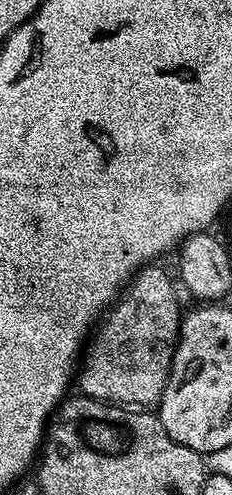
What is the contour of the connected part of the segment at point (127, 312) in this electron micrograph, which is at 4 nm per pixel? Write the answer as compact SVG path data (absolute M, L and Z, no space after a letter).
M158 264L143 266L121 291L117 301L109 307L108 313L89 339L88 349L76 374L76 386L82 389L79 391L85 397L127 408L150 408L161 400L172 368L174 351L178 349L178 328L183 315L183 311L178 310L178 294L174 291L175 279L171 278Z

